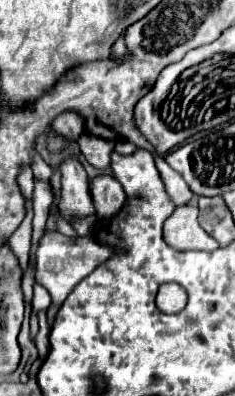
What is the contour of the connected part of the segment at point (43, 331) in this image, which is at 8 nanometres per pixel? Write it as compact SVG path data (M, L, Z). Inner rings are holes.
M46 311L38 312L39 331L35 338L35 346L38 350L39 357L45 359L50 350L49 334L50 326L47 323Z

